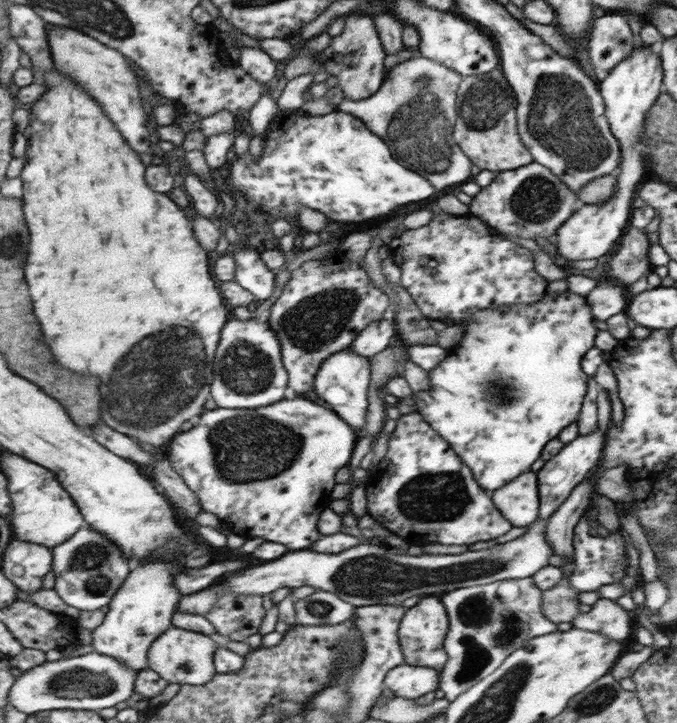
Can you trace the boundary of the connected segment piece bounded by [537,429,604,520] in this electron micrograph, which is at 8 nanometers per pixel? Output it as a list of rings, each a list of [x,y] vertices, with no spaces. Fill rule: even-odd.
[[[599,429],[591,432],[591,434],[585,434],[585,436],[578,435],[571,442],[564,444],[563,449],[559,450],[555,458],[547,460],[541,466],[541,470],[537,472],[539,474],[539,495],[543,496],[543,500],[541,500],[541,504],[539,505],[540,520],[547,520],[551,512],[555,512],[555,508],[569,496],[571,490],[581,480],[585,479],[587,473],[597,466],[597,462],[602,456],[603,441],[603,434]]]

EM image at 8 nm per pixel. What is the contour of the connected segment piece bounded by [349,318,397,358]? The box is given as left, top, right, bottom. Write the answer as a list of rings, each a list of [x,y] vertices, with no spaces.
[[[381,318],[371,322],[365,329],[361,330],[349,349],[362,355],[363,358],[371,358],[386,348],[392,337],[396,335],[397,330],[394,328],[394,321]]]

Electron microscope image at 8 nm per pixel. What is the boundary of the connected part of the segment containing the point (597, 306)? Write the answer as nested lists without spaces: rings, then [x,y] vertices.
[[[601,282],[585,296],[587,302],[591,302],[591,310],[595,310],[595,320],[607,320],[609,316],[621,312],[625,308],[623,300],[623,288],[611,282]]]

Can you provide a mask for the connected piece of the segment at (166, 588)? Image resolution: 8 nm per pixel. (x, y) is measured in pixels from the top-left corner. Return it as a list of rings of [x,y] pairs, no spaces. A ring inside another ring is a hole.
[[[151,558],[135,564],[120,592],[111,601],[103,624],[93,631],[92,646],[97,652],[107,654],[141,672],[149,667],[151,645],[173,625],[173,616],[181,595],[175,586],[179,566]]]

